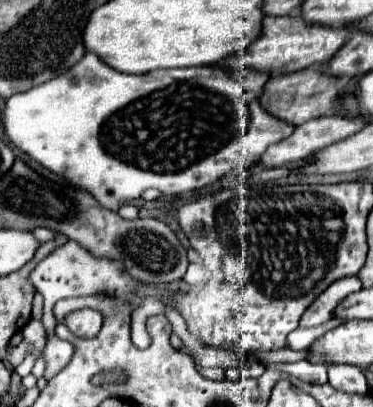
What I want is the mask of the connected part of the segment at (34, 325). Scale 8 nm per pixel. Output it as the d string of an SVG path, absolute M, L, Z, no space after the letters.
M30 320L24 328L22 328L22 334L28 342L32 342L36 348L34 350L44 350L44 344L46 344L46 332L44 332L44 326L40 320Z

